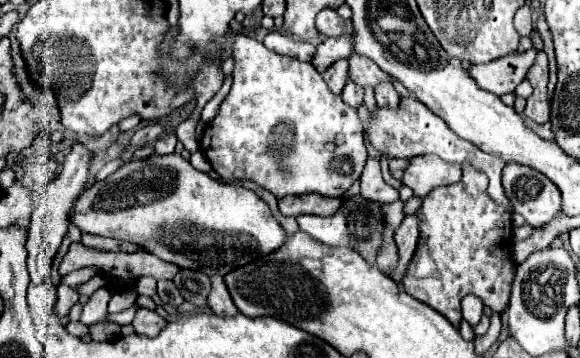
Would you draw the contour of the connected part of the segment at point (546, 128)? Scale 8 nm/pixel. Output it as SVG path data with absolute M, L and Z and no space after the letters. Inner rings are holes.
M522 115L522 119L526 121L526 125L536 133L536 135L540 135L540 137L544 137L544 139L554 139L554 133L552 133L552 125L550 123L546 123L546 125L536 125L534 121L528 121L524 115Z

